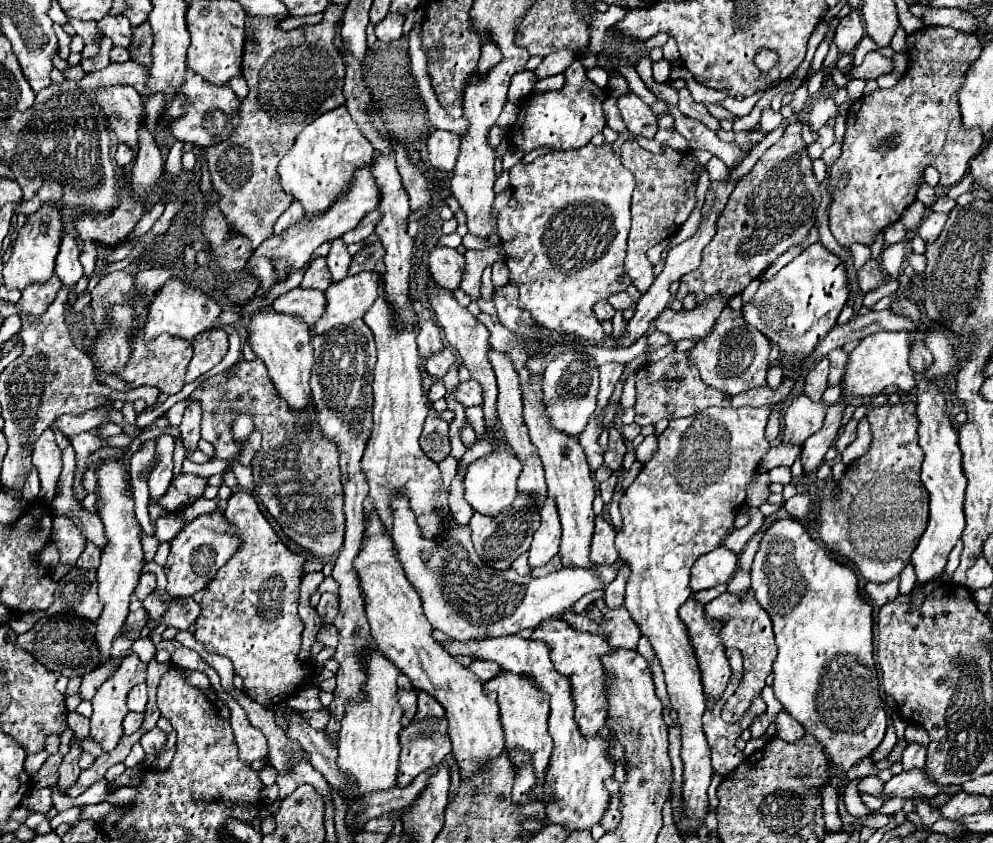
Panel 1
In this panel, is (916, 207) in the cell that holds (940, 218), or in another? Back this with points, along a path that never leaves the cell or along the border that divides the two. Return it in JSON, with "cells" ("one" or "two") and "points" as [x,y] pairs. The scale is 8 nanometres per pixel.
{"cells":"two","points":[[917,231],[920,228],[920,225],[922,224],[928,211]]}

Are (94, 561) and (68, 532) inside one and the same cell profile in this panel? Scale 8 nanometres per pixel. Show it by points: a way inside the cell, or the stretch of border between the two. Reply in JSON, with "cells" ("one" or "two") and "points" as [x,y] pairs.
{"cells":"two","points":[[74,565],[75,562],[79,559],[79,556],[83,553],[83,550],[85,549],[87,542]]}

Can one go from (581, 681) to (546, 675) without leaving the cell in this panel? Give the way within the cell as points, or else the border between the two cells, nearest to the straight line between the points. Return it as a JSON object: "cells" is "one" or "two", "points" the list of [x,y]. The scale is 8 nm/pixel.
{"cells":"two","points":[[549,648],[551,649],[551,660],[556,671],[568,677],[572,684],[572,699],[574,700],[575,708]]}

